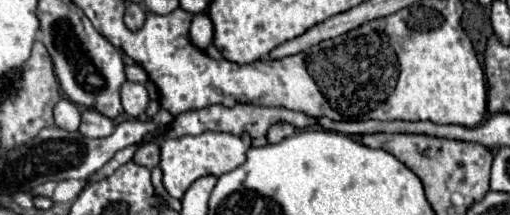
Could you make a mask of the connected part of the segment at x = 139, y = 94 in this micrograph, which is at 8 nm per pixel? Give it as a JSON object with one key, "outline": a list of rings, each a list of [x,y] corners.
{"outline":[[[125,82],[121,88],[121,102],[125,108],[125,114],[129,118],[139,118],[149,104],[149,94],[145,90],[143,84],[135,84],[135,82]]]}

